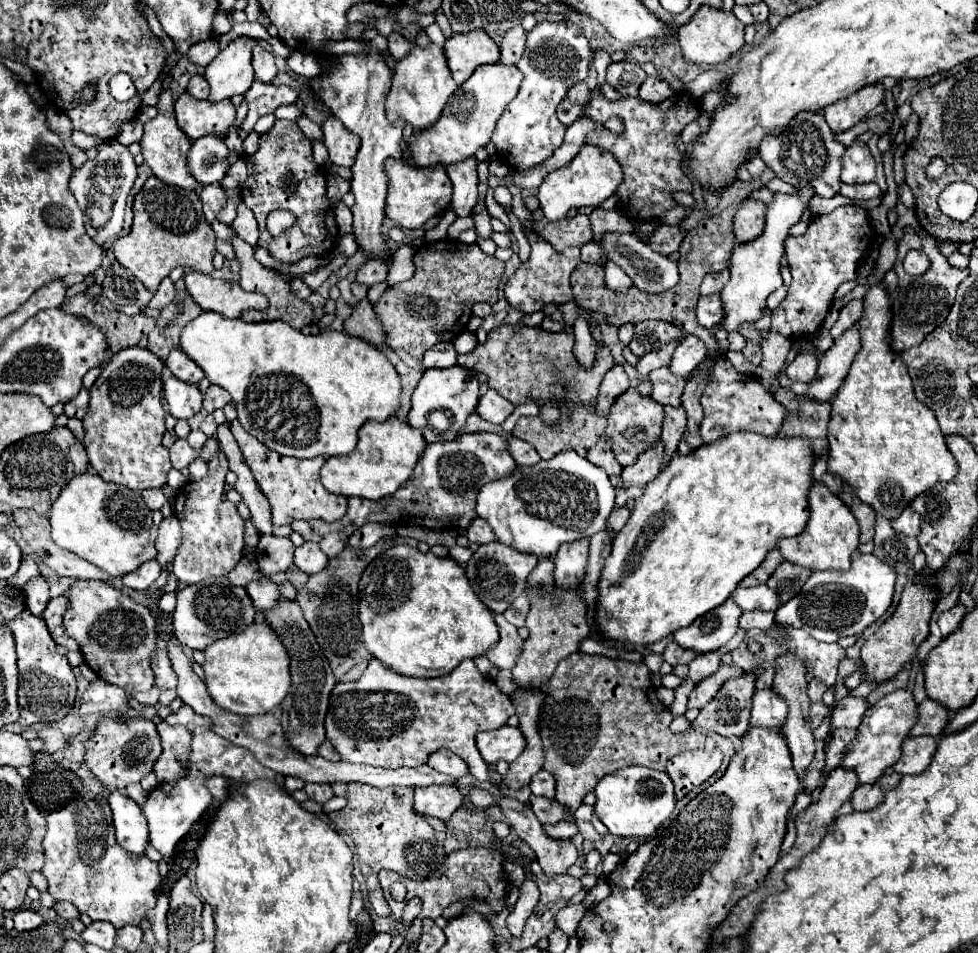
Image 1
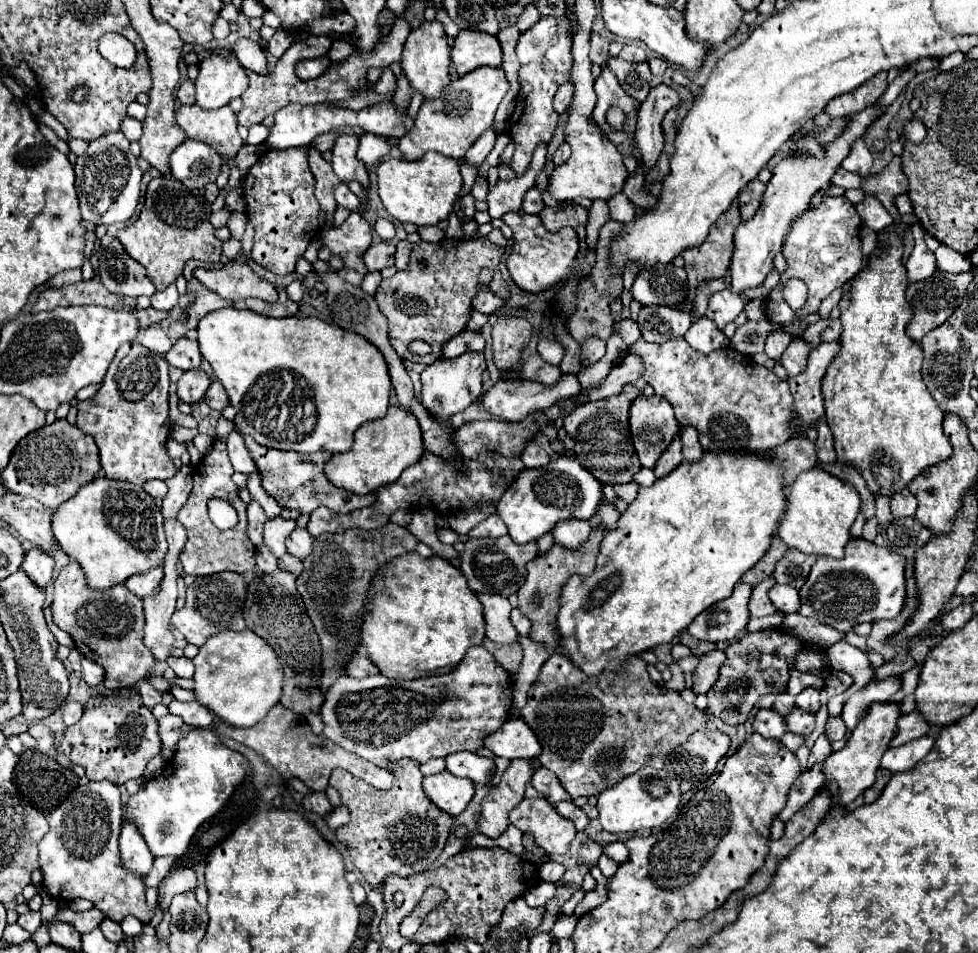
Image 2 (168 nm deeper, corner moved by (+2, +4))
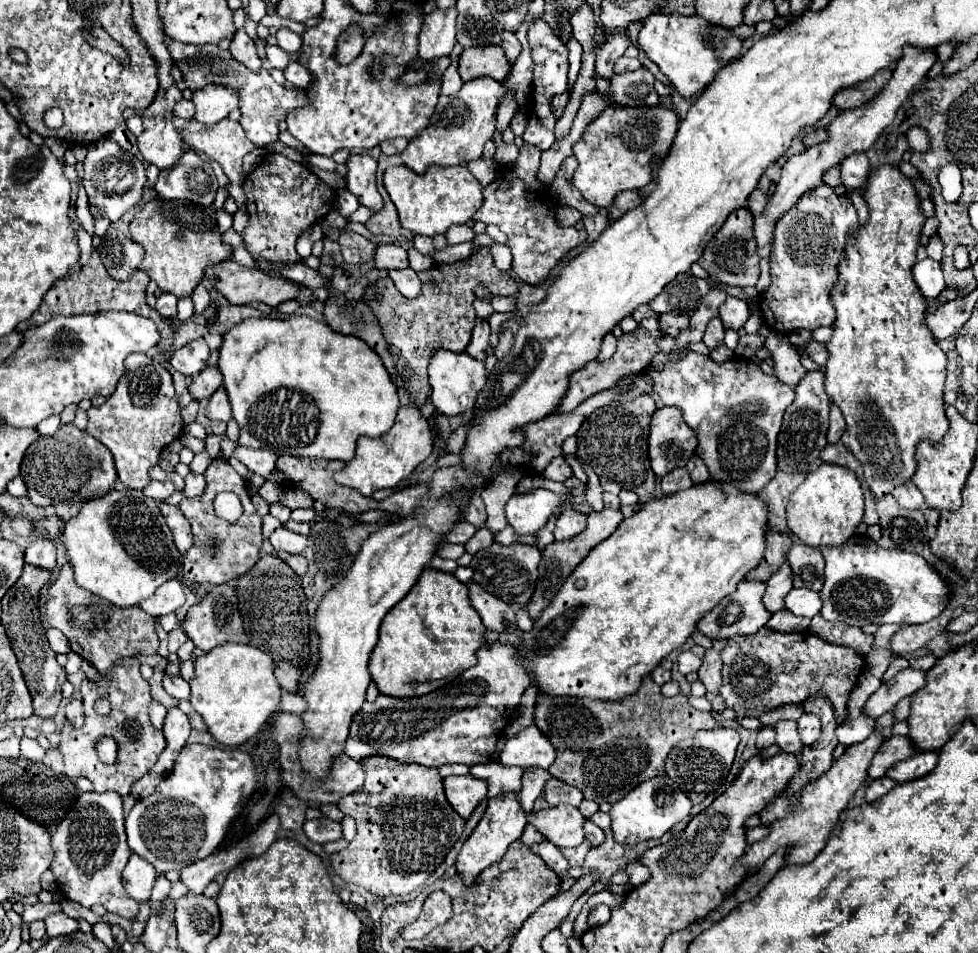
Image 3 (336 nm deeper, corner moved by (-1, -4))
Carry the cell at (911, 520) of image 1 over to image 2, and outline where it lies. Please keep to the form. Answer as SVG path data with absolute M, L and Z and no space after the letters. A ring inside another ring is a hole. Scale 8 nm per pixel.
M901 489L899 493L895 493L895 497L891 497L891 511L895 513L895 517L913 517L915 509L917 501L909 489Z

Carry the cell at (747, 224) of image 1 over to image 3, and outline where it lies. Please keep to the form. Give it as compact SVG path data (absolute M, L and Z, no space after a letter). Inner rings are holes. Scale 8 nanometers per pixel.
M764 175L762 181L758 183L758 189L748 197L748 209L754 213L754 217L758 217L758 213L762 213L762 205L766 205L766 195L770 189L770 179Z

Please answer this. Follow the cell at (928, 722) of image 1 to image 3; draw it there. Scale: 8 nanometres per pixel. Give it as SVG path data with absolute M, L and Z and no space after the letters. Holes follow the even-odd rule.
M892 735L882 743L878 753L874 755L870 769L868 769L868 775L872 779L884 777L886 769L890 769L890 765L894 765L894 763L898 763L898 761L902 761L902 759L914 755L914 753L916 753L916 747L912 745L912 741L908 737Z

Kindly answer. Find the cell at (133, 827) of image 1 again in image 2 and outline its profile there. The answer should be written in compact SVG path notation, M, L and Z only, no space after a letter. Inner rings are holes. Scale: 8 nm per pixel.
M123 823L119 847L121 847L121 861L125 869L129 869L139 877L145 877L151 871L153 855L147 849L147 843L139 835L139 831L131 823Z

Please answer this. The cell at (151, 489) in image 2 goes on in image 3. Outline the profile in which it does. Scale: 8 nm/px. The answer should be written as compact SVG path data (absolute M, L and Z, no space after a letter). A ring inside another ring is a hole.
M150 481L150 485L144 489L144 493L156 501L164 501L174 493L174 485L170 481Z

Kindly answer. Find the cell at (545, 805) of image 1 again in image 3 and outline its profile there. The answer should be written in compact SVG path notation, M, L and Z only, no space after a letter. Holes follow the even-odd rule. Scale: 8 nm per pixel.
M590 819L584 821L584 833L586 833L586 839L592 843L592 845L600 845L604 841L604 833L598 825L594 825Z

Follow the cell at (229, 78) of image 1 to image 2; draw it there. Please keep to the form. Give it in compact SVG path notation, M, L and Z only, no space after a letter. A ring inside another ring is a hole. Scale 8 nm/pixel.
M213 53L199 65L195 89L199 107L219 109L231 99L241 97L241 93L247 89L245 69L235 55L223 57Z

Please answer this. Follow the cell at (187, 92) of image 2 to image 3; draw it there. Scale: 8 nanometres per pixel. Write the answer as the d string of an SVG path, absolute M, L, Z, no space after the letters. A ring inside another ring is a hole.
M186 99L178 101L176 107L174 107L174 115L182 117L182 119L192 119L194 113L196 113L196 111L194 111L194 103L192 103L192 101L186 101Z

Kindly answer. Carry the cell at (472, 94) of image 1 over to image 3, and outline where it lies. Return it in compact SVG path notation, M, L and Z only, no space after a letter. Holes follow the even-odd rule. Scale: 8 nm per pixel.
M478 77L478 79L472 79L468 83L462 85L462 89L456 93L456 95L440 95L438 99L438 105L434 109L434 115L430 119L430 125L418 135L418 139L412 139L408 143L408 147L404 149L404 153L400 155L402 157L402 163L406 167L410 167L412 171L416 173L424 173L428 169L430 163L438 163L438 165L468 165L470 161L478 159L482 155L482 147L486 141L492 139L494 135L494 121L496 121L496 111L498 111L498 105L500 101L504 99L504 85L494 81L492 77Z

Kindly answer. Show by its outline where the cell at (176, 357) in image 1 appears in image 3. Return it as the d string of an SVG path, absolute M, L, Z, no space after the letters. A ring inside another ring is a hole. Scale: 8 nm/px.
M196 339L196 341L190 341L184 347L176 349L172 359L170 359L170 365L176 371L180 371L182 375L192 377L192 375L200 373L202 369L206 369L208 357L210 357L210 349L208 349L206 341L204 339Z

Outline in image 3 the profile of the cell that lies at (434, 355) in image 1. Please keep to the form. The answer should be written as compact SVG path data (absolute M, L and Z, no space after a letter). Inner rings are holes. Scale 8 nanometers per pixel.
M476 319L476 327L472 331L472 339L466 347L466 353L474 359L484 361L488 355L488 347L490 347L490 325L488 325L488 321Z

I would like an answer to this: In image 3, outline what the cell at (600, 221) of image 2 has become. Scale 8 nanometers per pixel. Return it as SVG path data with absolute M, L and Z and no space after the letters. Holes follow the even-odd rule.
M570 155L570 157L566 157L566 159L562 161L562 165L560 165L558 173L556 173L556 179L554 179L554 183L552 183L552 191L556 193L556 199L558 199L562 205L568 205L568 207L572 207L572 209L578 209L578 211L580 211L582 215L586 215L586 217L594 217L594 215L598 213L598 207L586 203L584 197L582 197L582 195L574 189L574 185L572 185L572 173L574 173L576 165L578 165L578 161L576 161L574 155Z

